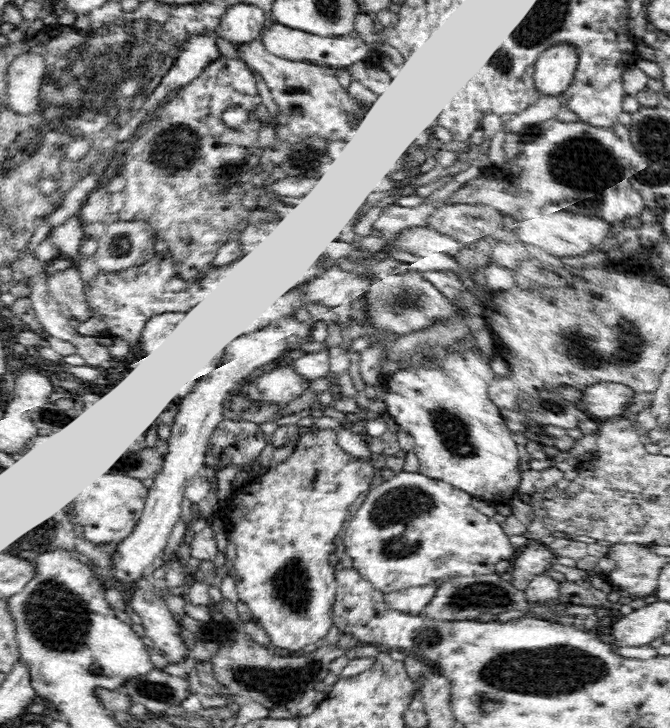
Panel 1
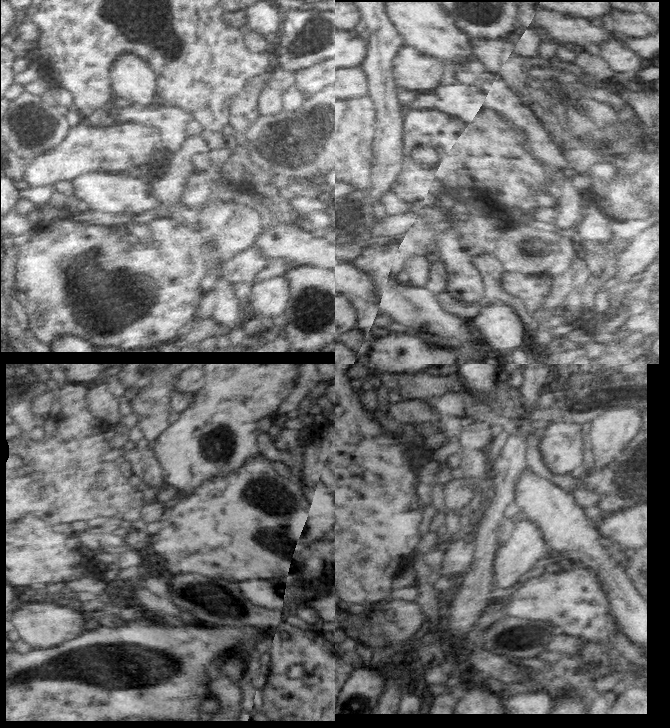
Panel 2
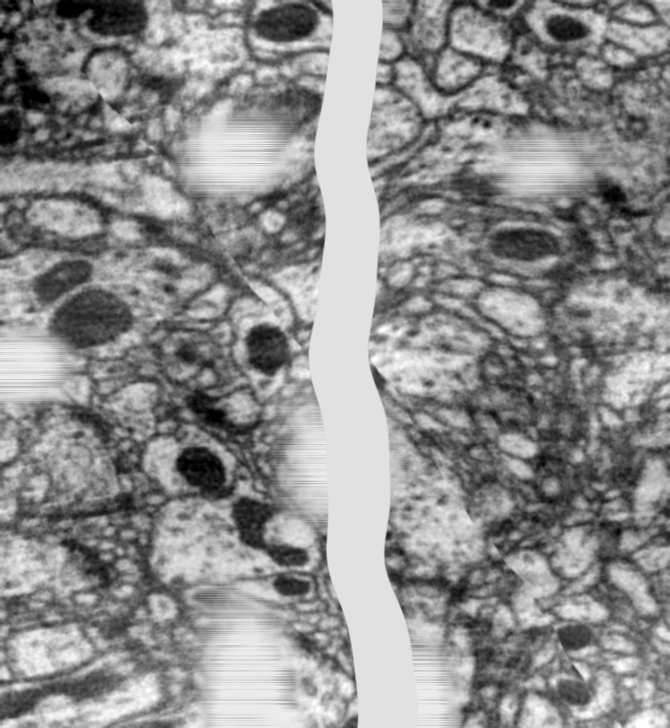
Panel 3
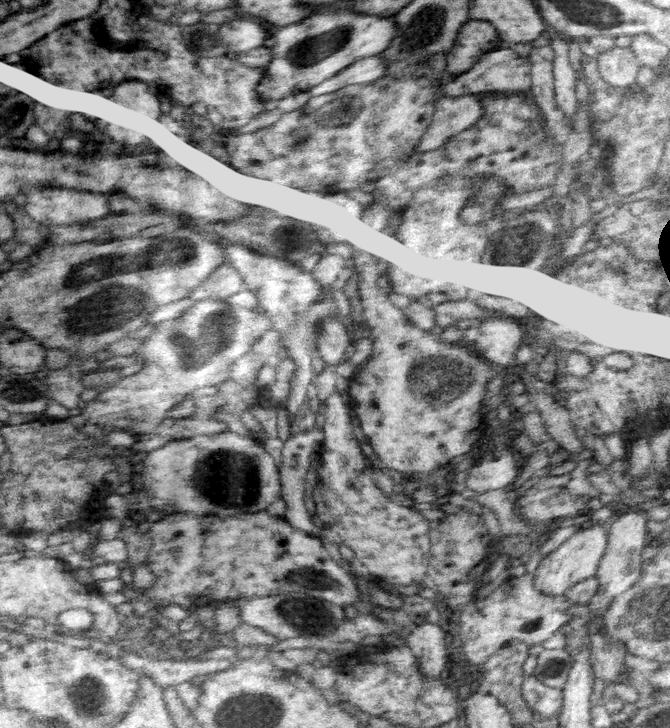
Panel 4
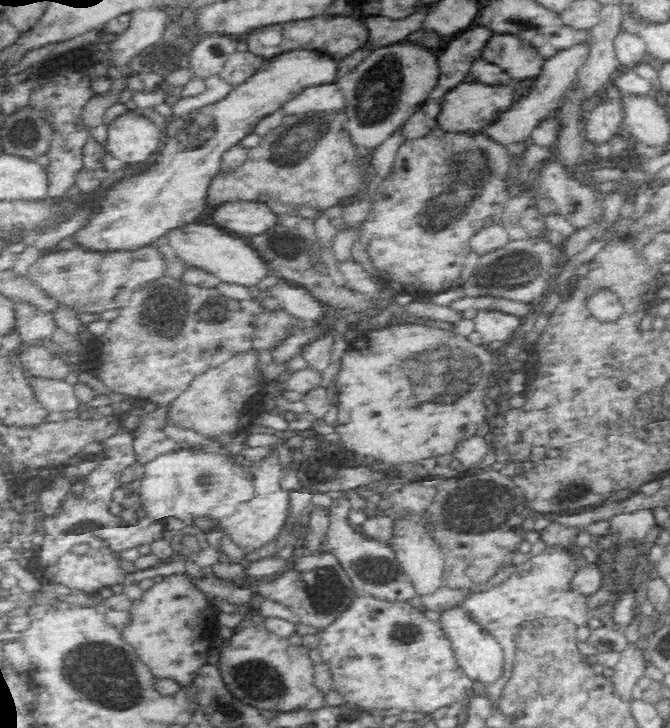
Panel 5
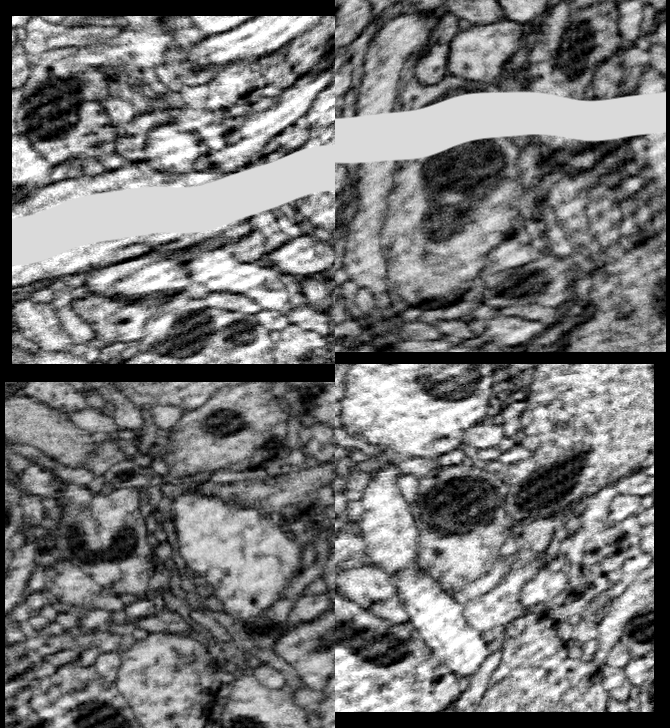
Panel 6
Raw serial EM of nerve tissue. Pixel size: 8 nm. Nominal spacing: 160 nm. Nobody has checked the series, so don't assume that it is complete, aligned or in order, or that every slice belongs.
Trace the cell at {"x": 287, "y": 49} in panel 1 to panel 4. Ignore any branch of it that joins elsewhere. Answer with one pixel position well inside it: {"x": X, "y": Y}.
{"x": 367, "y": 71}

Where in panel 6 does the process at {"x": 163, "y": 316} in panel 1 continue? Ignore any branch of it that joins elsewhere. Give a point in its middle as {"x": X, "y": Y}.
{"x": 509, "y": 331}

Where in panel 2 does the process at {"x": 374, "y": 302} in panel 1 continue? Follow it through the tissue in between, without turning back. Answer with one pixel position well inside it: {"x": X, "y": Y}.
{"x": 270, "y": 298}

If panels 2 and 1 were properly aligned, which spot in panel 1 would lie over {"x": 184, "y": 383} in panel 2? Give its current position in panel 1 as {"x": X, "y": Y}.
{"x": 502, "y": 405}

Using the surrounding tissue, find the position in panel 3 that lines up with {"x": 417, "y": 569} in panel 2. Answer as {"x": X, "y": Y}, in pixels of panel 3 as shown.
{"x": 483, "y": 591}

